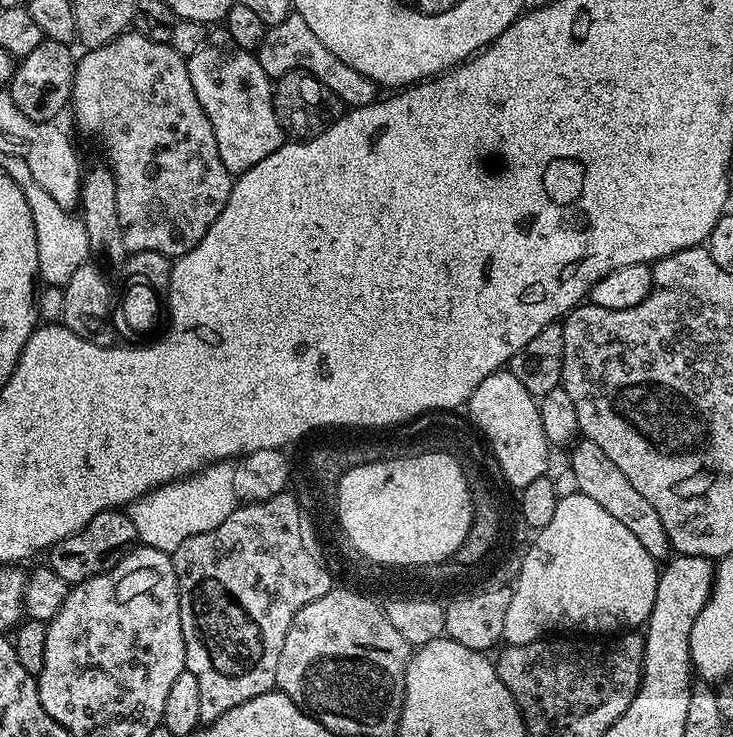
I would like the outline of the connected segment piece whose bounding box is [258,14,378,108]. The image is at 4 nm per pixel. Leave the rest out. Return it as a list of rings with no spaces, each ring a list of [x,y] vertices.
[[[290,14],[282,22],[271,25],[265,31],[264,41],[258,53],[258,59],[262,70],[270,78],[285,76],[287,72],[309,72],[314,78],[326,86],[333,97],[336,96],[348,108],[361,108],[371,104],[377,99],[378,88],[370,78],[358,74],[354,66],[346,66],[338,54],[330,54],[322,42],[318,42],[318,37],[314,35],[314,30],[306,26],[306,21],[298,15]]]

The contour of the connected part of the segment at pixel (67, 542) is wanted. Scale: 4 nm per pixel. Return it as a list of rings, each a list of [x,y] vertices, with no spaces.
[[[113,510],[98,514],[82,530],[62,538],[47,553],[47,563],[69,586],[81,584],[86,578],[110,570],[126,553],[137,547],[134,522],[127,511]]]

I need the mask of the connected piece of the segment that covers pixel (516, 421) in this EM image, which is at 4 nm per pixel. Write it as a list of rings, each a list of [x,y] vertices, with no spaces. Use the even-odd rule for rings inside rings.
[[[501,370],[490,374],[478,382],[478,390],[468,399],[466,412],[472,415],[471,423],[478,429],[479,435],[486,441],[490,452],[495,456],[505,479],[513,489],[524,488],[534,478],[545,475],[548,469],[548,451],[550,445],[542,430],[542,418],[537,397],[531,396],[514,378],[510,370]]]

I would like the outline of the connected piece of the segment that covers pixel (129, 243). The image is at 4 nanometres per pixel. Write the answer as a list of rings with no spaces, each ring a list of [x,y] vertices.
[[[127,30],[108,44],[92,51],[85,51],[83,54],[85,56],[81,55],[76,61],[76,77],[72,80],[70,113],[72,112],[77,126],[82,131],[97,132],[104,139],[104,152],[108,155],[106,164],[111,168],[116,183],[118,222],[122,226],[125,249],[129,253],[154,250],[169,258],[186,255],[190,250],[194,250],[194,246],[198,246],[202,242],[202,238],[210,230],[210,226],[218,218],[218,214],[222,214],[234,183],[232,173],[226,170],[226,166],[222,166],[222,158],[218,154],[218,142],[214,138],[214,126],[210,126],[210,118],[206,118],[206,114],[198,102],[198,94],[194,94],[194,86],[190,86],[187,59],[179,56],[172,49],[171,44],[154,42],[134,30]]]

